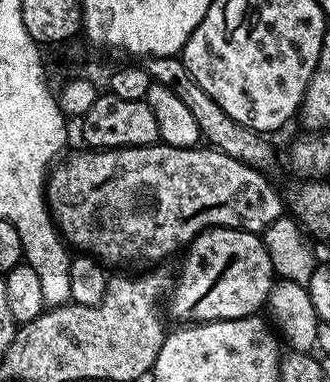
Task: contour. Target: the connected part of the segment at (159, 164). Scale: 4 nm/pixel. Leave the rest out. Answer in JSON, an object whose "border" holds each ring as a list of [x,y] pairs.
{"border":[[[208,145],[81,149],[78,155],[64,159],[47,176],[49,211],[66,244],[77,246],[78,252],[105,265],[125,263],[128,259],[145,263],[141,265],[157,265],[160,259],[180,252],[210,227],[236,227],[239,231],[261,233],[283,215],[282,192],[269,187],[265,176],[268,174]]]}

